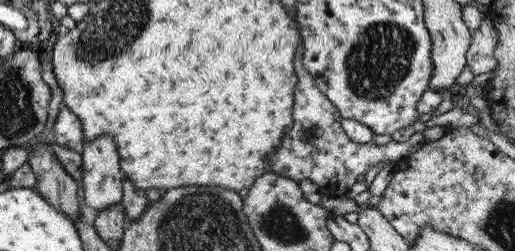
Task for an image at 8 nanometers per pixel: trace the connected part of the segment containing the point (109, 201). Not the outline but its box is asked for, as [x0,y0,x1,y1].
[78,136,123,211]

